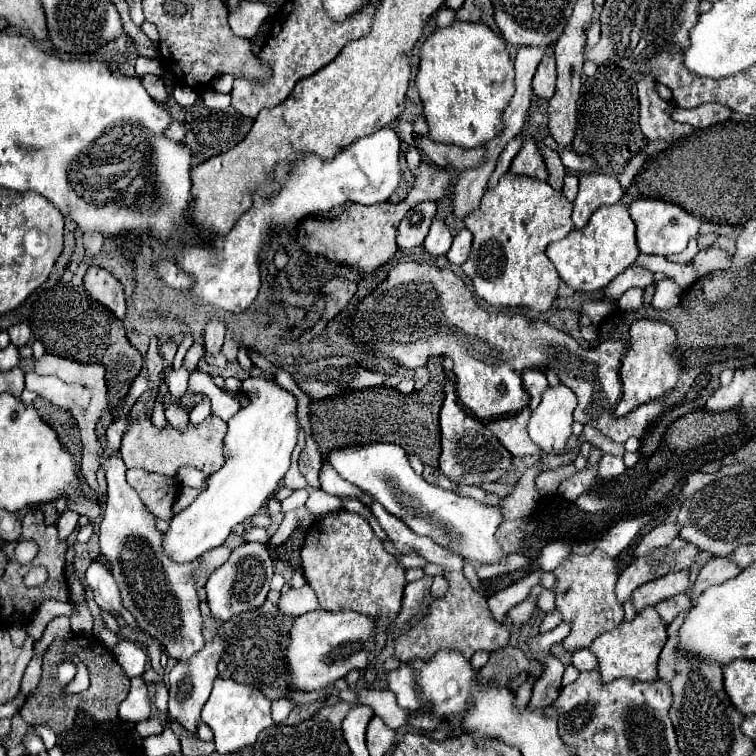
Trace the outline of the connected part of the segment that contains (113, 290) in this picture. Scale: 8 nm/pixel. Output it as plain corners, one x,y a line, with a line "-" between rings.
90,267
84,275
84,289
106,305
118,319
126,317
126,295
122,283
102,267

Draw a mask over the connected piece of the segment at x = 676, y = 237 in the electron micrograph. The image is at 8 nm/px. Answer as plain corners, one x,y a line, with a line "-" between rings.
636,199
630,205
630,215
636,223
636,239
640,253
646,255
672,255
682,253
690,239
700,235
700,221
674,203
666,203
662,199

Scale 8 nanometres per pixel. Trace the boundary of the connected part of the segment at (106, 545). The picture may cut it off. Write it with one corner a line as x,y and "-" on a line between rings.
106,439
100,441
100,447
100,461
106,463
108,481
108,499
100,523
100,551
110,563
110,571
120,587
122,605
134,615
140,629
164,643
166,653
172,659
188,661
196,651
204,647
202,617
198,611
200,601
196,597
200,559
192,563
176,563
166,555
162,533
156,529
156,517
146,511
142,499
126,483
126,467
120,459
120,453
106,461

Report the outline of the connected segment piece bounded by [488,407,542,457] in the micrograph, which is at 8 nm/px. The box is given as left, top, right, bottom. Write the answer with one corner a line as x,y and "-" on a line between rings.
522,409
512,417
504,417
498,421
490,421
490,431
500,439
500,443
510,451
512,457
526,457
526,455
542,455
542,451
530,441
526,425
530,419
530,409

